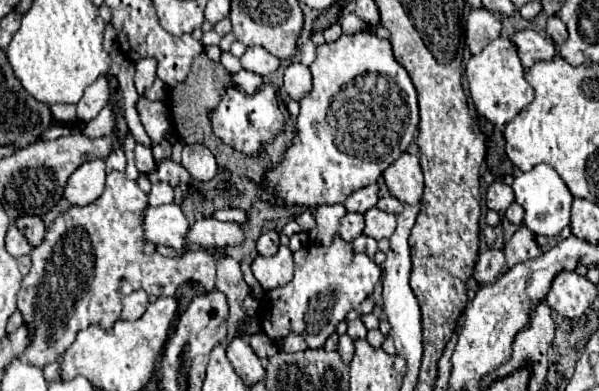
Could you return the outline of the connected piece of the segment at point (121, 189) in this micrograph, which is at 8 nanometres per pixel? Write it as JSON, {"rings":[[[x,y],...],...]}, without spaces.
{"rings":[[[110,172],[106,178],[104,194],[86,206],[70,206],[68,212],[60,214],[50,228],[46,230],[46,236],[42,244],[34,246],[32,268],[28,276],[22,278],[22,286],[18,292],[18,310],[22,312],[24,324],[32,330],[30,346],[22,352],[22,360],[44,368],[50,362],[56,362],[64,350],[74,342],[78,330],[88,328],[92,324],[110,328],[114,322],[120,320],[122,312],[122,300],[132,294],[134,290],[146,290],[146,294],[154,296],[174,296],[176,288],[186,282],[198,282],[206,290],[214,290],[214,278],[216,278],[216,264],[214,256],[202,248],[188,250],[178,256],[162,256],[158,252],[144,254],[144,226],[142,226],[142,214],[148,206],[148,194],[140,190],[140,186],[134,180],[128,180],[122,172]]]}

